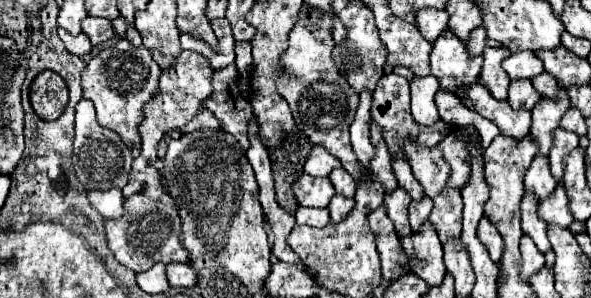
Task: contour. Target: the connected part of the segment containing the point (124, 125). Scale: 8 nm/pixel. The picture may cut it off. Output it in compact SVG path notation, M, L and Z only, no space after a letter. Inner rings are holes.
M119 40L115 46L101 50L97 56L91 58L91 62L83 70L83 98L95 104L99 124L117 132L129 148L141 142L137 126L141 120L143 104L157 92L159 72L161 68L151 58L151 52L143 46L135 48L127 40Z

